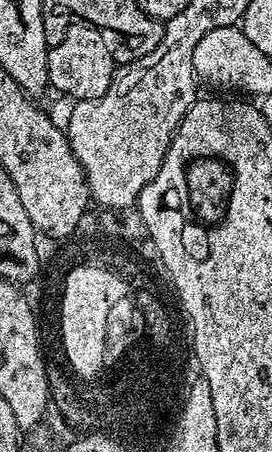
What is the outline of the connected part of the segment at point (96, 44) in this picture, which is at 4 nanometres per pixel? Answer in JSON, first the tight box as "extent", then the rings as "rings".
{"extent":[48,22,116,101],"rings":[[[74,22],[74,25],[58,40],[58,45],[48,51],[48,78],[53,91],[71,96],[71,101],[100,98],[108,90],[116,75],[114,56],[106,45],[107,37],[101,28]]]}

